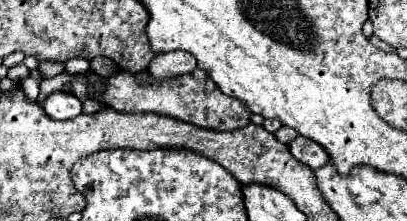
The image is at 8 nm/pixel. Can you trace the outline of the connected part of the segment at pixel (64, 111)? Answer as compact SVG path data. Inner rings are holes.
M62 90L62 92L48 94L46 100L42 102L42 108L54 120L68 120L82 112L82 102L76 96L72 96L70 92Z

